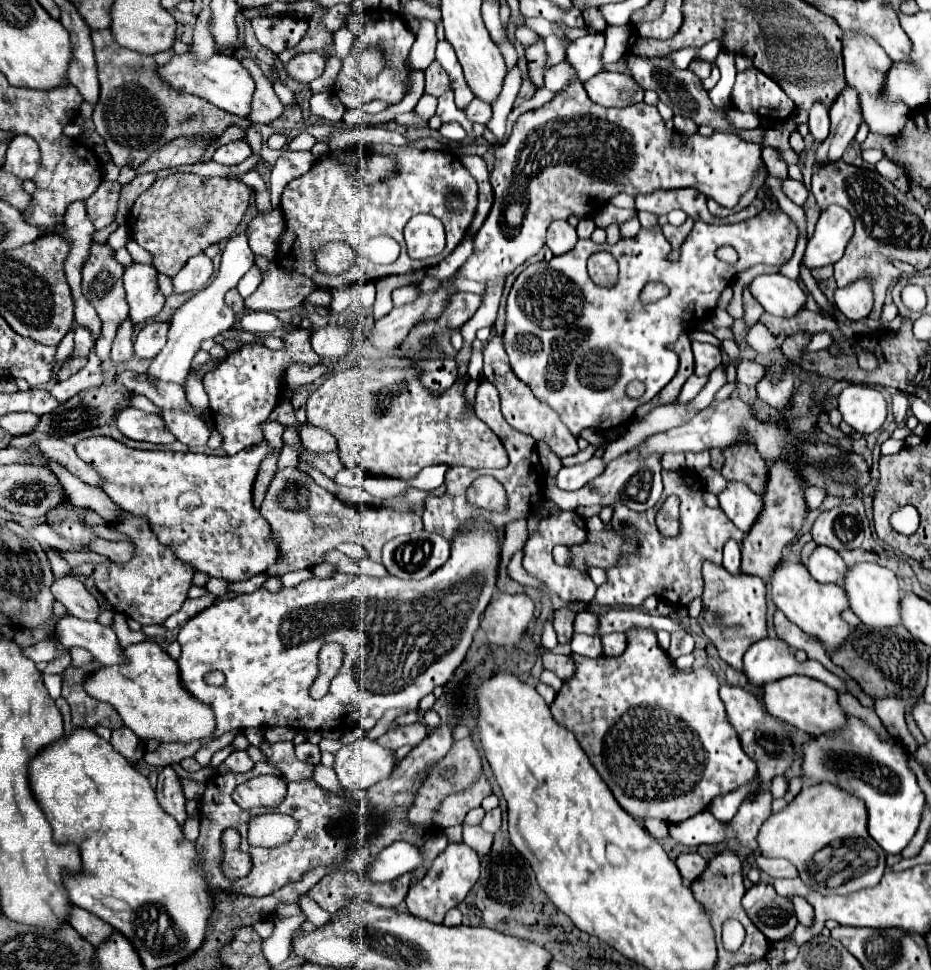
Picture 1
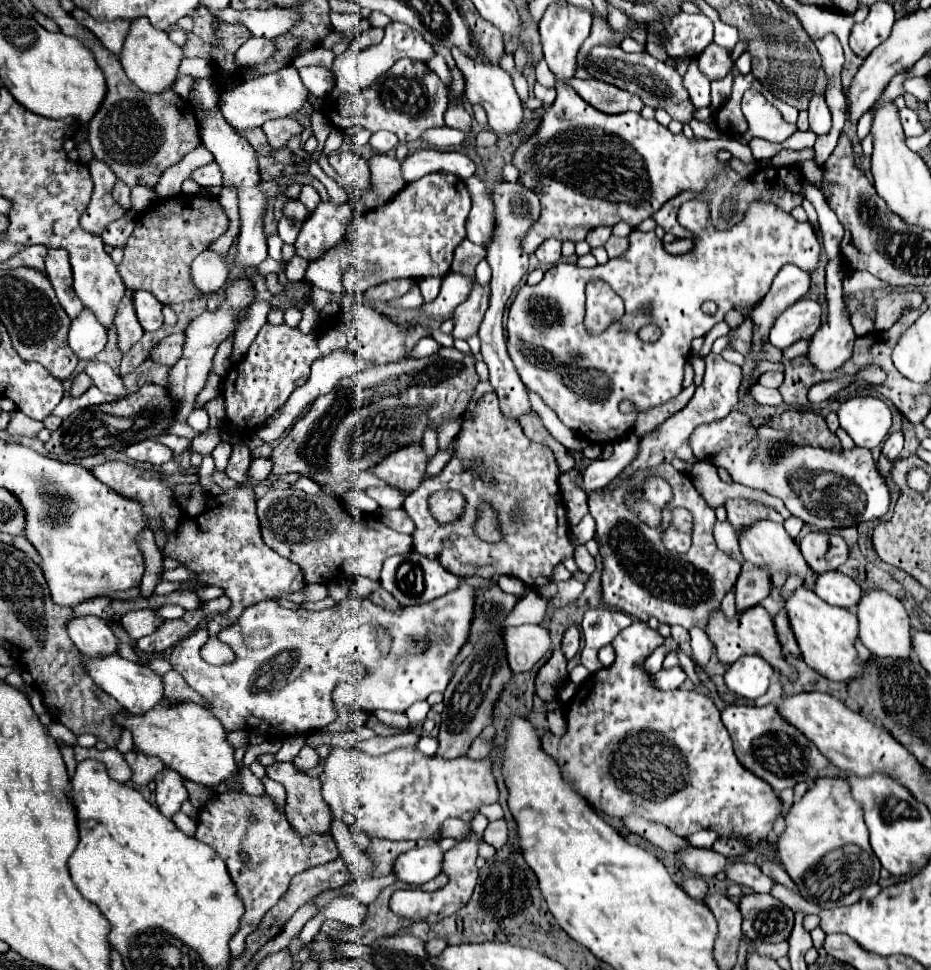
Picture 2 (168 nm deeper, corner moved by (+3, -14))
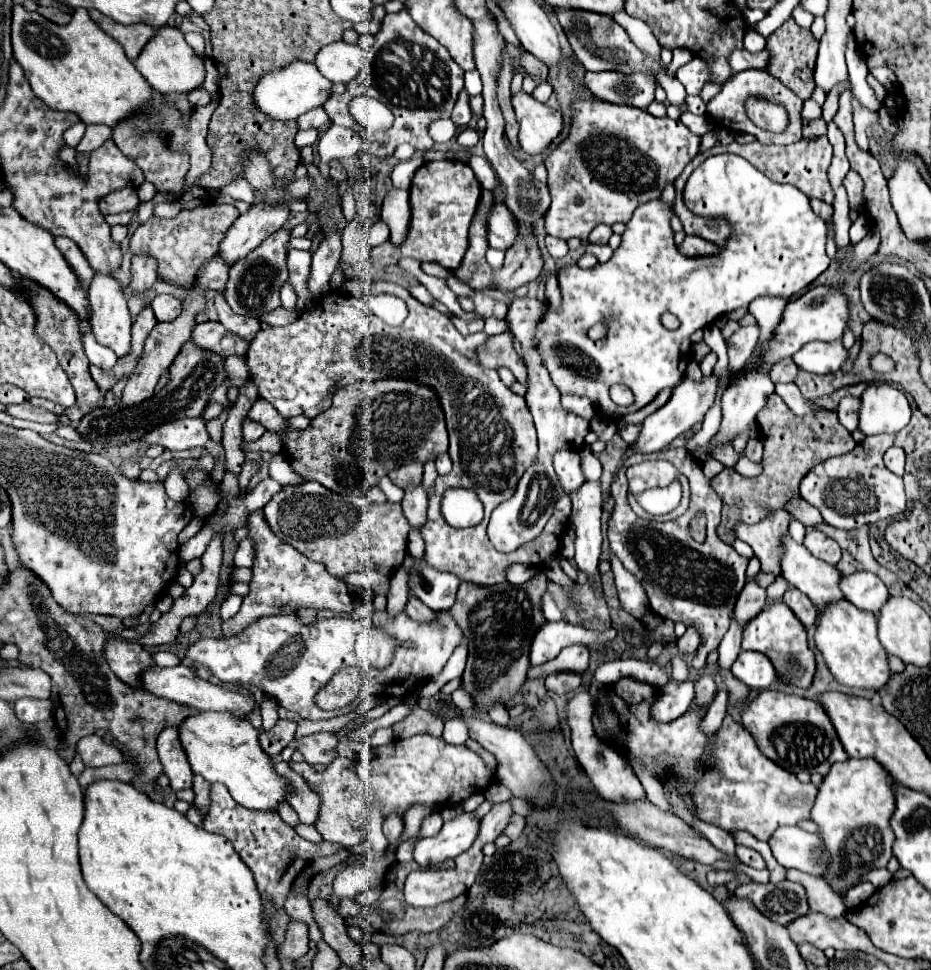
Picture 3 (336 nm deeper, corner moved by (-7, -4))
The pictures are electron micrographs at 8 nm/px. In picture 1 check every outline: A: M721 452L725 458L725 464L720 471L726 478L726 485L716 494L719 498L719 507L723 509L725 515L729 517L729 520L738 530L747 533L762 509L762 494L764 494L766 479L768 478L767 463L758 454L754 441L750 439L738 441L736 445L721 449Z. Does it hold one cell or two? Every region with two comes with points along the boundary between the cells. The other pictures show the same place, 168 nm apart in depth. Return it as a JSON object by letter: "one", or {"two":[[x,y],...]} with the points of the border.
{"A":{"two":[[726,481],[729,479],[741,481],[761,495]]}}

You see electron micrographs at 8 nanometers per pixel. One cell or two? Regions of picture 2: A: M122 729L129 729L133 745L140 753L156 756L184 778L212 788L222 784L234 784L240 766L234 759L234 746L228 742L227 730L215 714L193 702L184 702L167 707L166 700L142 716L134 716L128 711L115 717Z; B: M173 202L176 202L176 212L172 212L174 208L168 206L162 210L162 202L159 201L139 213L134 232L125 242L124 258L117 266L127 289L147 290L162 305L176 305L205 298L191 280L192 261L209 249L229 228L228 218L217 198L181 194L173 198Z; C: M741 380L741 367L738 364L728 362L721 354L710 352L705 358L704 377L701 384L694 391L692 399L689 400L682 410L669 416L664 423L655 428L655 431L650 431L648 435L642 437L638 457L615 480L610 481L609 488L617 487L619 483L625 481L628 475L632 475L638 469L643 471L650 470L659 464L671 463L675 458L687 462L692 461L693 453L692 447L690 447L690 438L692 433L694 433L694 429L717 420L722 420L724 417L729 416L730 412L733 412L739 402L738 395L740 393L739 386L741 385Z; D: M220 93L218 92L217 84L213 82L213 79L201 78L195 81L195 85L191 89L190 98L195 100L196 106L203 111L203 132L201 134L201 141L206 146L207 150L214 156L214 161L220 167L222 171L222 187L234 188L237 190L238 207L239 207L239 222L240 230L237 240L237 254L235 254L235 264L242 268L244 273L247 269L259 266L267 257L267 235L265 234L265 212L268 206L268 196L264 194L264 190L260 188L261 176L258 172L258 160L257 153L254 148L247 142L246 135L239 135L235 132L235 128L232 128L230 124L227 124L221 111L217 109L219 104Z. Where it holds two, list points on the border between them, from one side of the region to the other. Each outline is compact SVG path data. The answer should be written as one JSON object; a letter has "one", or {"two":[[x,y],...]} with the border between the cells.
{"A":"one","B":"one","C":"one","D":"one"}

